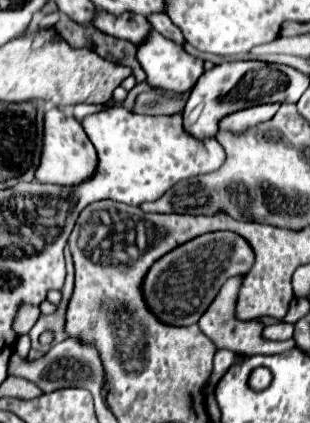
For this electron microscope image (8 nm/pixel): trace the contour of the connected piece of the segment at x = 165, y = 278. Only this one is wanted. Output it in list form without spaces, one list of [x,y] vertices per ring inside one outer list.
[[[210,232],[178,246],[176,250],[160,258],[146,274],[146,280],[142,286],[148,308],[164,324],[190,326],[198,322],[200,316],[208,310],[206,290],[212,290],[212,286],[222,288],[222,284],[230,276],[240,276],[250,270],[254,262],[254,254],[250,246],[238,246],[242,240],[244,238],[238,238],[238,234],[232,234],[232,232]]]

